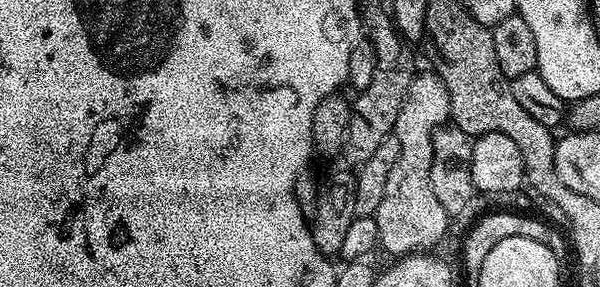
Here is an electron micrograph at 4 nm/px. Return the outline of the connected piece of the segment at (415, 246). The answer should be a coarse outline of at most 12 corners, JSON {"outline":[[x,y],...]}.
{"outline":[[416,73],[393,136],[397,164],[374,220],[391,256],[430,251],[449,215],[433,192],[433,138],[449,92]]}

